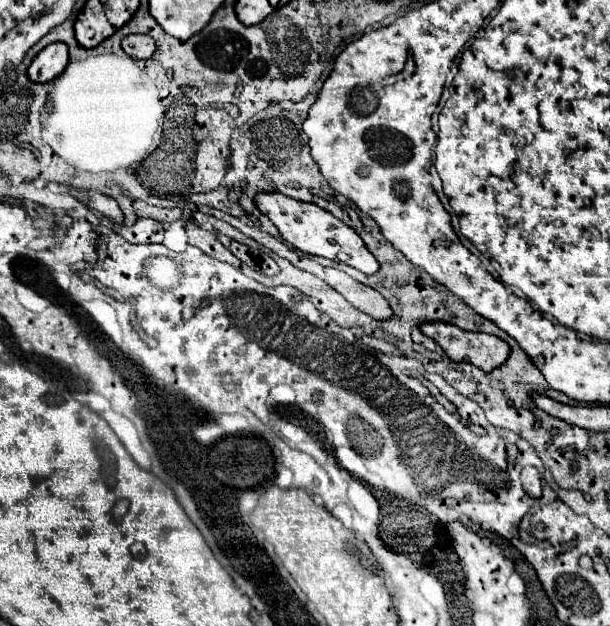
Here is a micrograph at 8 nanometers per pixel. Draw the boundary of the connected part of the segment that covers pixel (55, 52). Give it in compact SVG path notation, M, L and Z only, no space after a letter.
M51 43L47 45L31 63L27 75L31 81L45 83L55 79L57 75L63 73L63 69L69 63L69 51L65 43Z

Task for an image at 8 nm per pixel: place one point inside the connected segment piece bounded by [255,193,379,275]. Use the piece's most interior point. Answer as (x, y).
(307, 227)

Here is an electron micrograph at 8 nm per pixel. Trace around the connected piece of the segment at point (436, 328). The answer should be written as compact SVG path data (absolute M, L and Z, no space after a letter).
M423 323L421 331L435 339L451 361L469 361L471 365L491 373L509 359L509 347L495 335L463 331L451 323Z

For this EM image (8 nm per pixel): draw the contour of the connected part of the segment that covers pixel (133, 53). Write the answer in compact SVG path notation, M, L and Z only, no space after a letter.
M127 35L123 39L123 51L135 59L149 59L155 53L155 41L147 35Z

